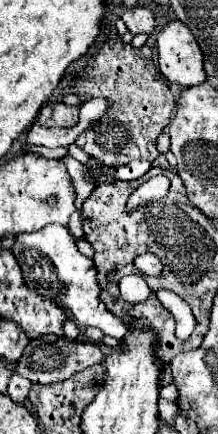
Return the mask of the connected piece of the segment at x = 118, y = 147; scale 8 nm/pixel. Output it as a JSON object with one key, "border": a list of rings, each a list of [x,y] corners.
{"border":[[[108,35],[102,49],[94,55],[94,59],[90,59],[72,93],[112,101],[112,111],[108,111],[100,123],[92,123],[92,127],[76,139],[76,145],[88,155],[108,165],[114,163],[114,167],[126,165],[132,159],[146,159],[152,163],[158,157],[156,137],[170,123],[176,101],[166,79],[156,71],[148,45],[138,51],[132,45],[122,43],[118,35]]]}

